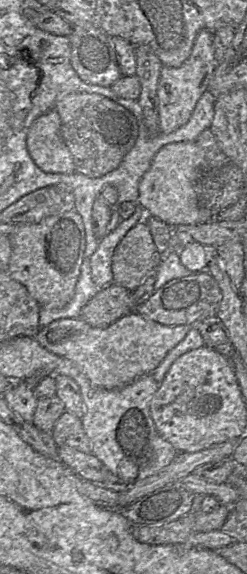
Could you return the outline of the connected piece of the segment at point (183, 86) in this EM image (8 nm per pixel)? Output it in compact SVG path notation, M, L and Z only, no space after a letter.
M202 29L195 39L190 56L180 67L162 66L157 88L160 132L169 134L185 125L198 100L208 89L212 74L218 64L214 55L213 42L214 33L208 29Z

